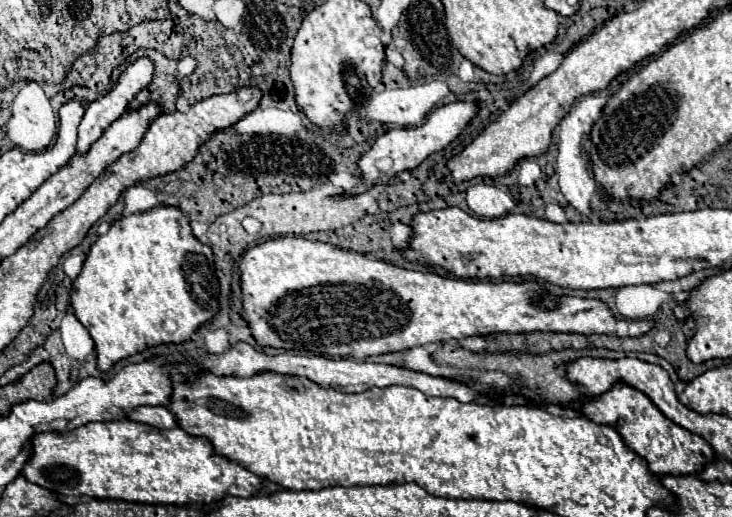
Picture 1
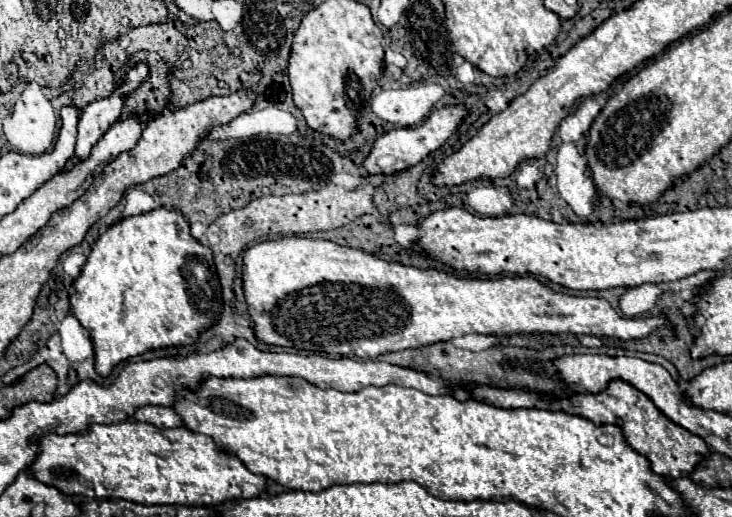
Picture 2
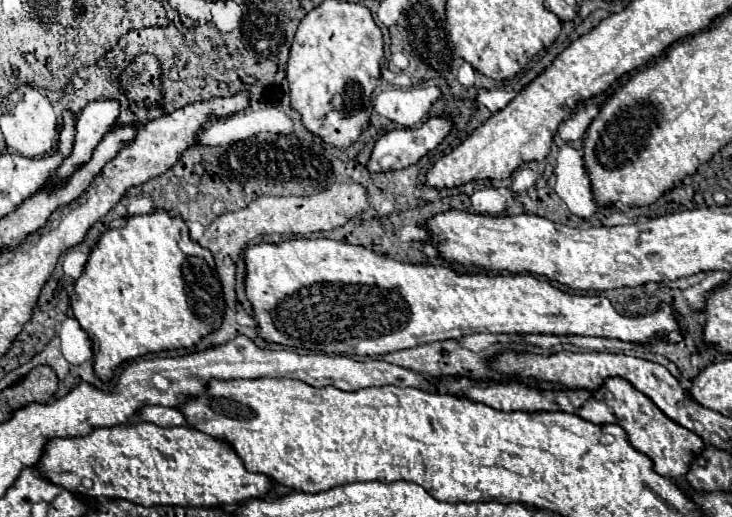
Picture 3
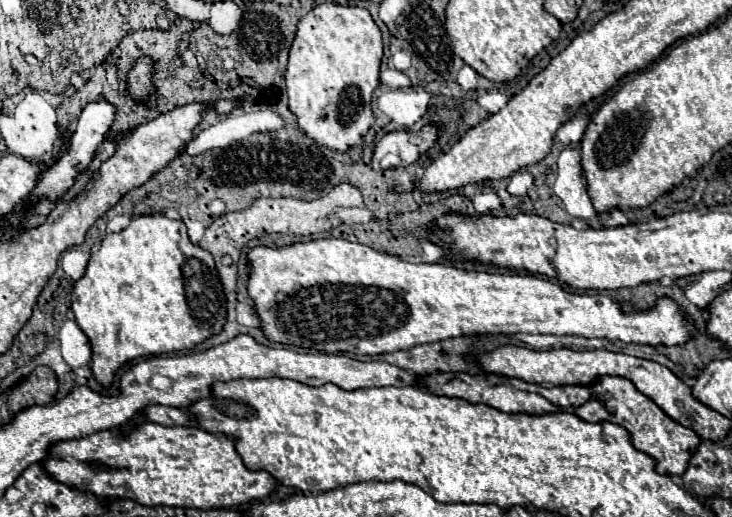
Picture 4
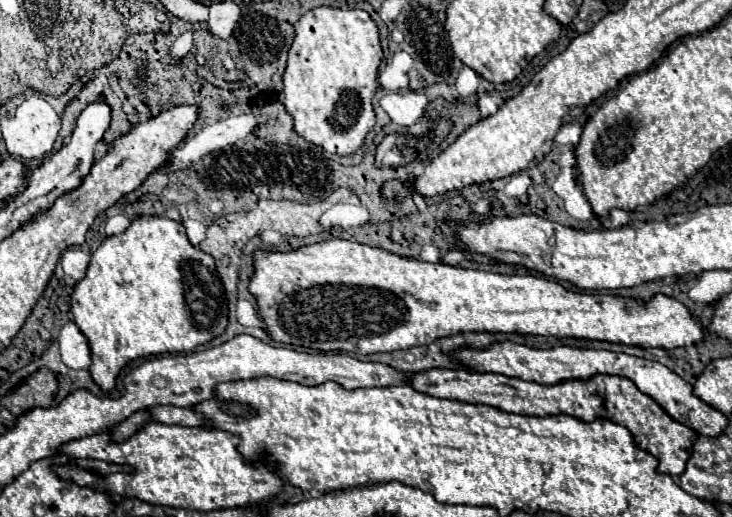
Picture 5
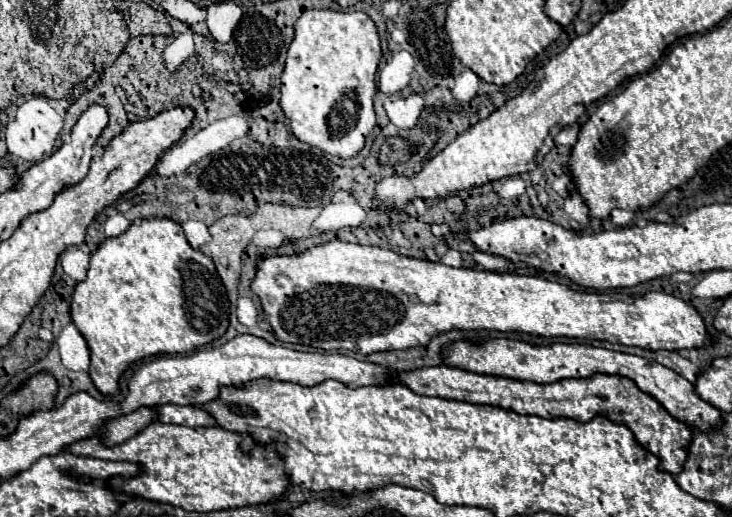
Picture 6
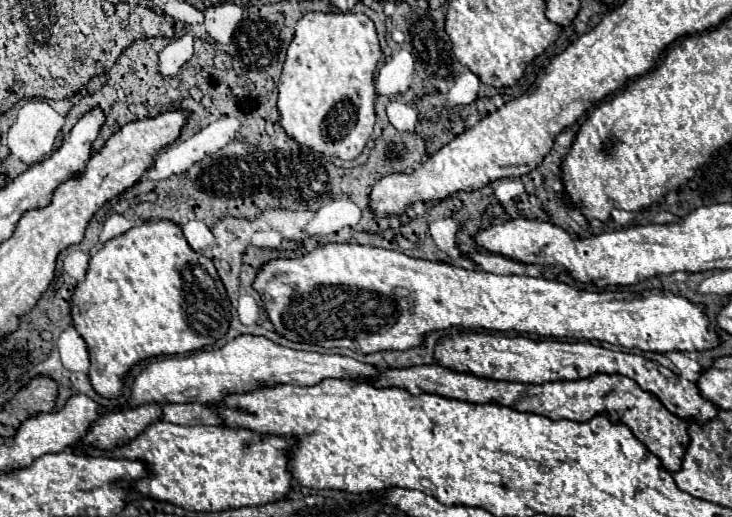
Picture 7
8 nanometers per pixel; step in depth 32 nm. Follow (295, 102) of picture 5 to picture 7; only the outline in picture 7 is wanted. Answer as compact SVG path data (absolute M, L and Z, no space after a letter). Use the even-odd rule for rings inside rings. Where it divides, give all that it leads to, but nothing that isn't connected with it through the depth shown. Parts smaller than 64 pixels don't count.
M306 12L288 46L278 84L280 124L298 144L324 156L354 160L376 122L374 72L382 56L374 22L356 12Z

